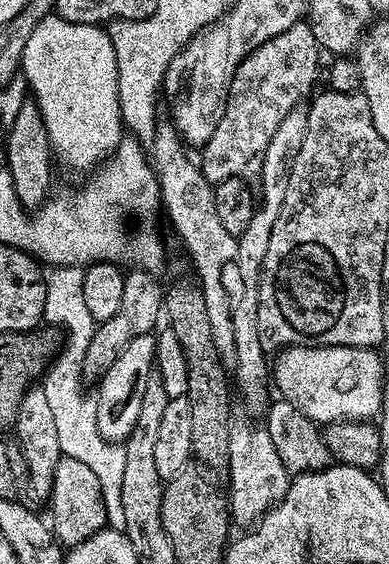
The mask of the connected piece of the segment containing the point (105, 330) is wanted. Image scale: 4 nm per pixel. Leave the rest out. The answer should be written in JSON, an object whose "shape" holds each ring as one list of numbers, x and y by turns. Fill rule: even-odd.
{"shape":[[137,267,131,268,126,273,124,295,121,296,120,308,116,311,116,315,112,315,112,319,101,322,97,326,92,335,92,341,84,353,83,382,97,383,104,375,104,371,108,371,108,367,112,367,116,355,120,355,120,351,124,351,128,342,136,339,136,335,155,332,154,324,157,323,158,317,160,321,164,313,164,285,161,285,154,277,157,276,153,272]]}

